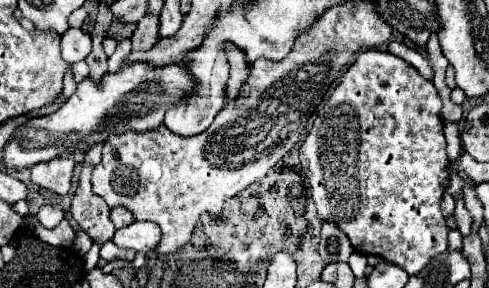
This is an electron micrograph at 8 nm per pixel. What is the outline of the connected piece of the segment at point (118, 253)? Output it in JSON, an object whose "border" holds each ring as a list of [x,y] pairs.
{"border":[[[106,241],[106,243],[102,245],[102,249],[100,249],[100,257],[106,259],[106,261],[112,261],[112,259],[116,259],[116,257],[120,257],[120,259],[124,259],[124,261],[132,261],[132,259],[134,259],[134,253],[132,253],[132,251],[118,249],[112,241]]]}

